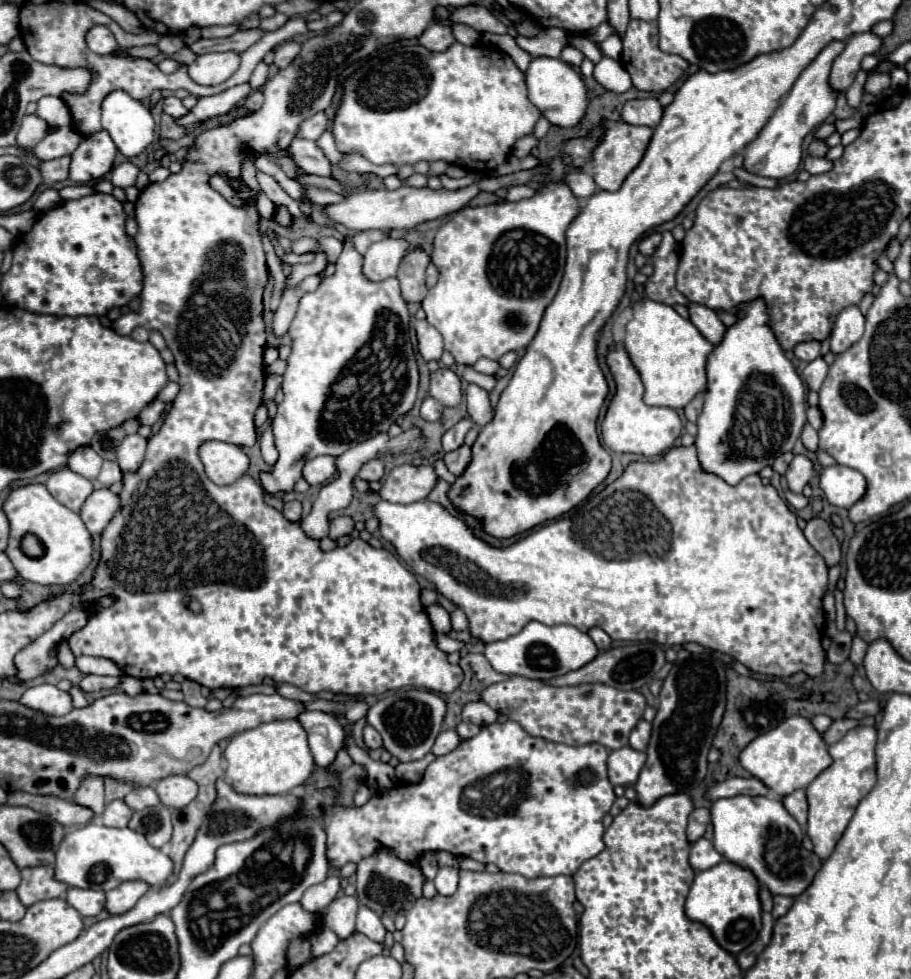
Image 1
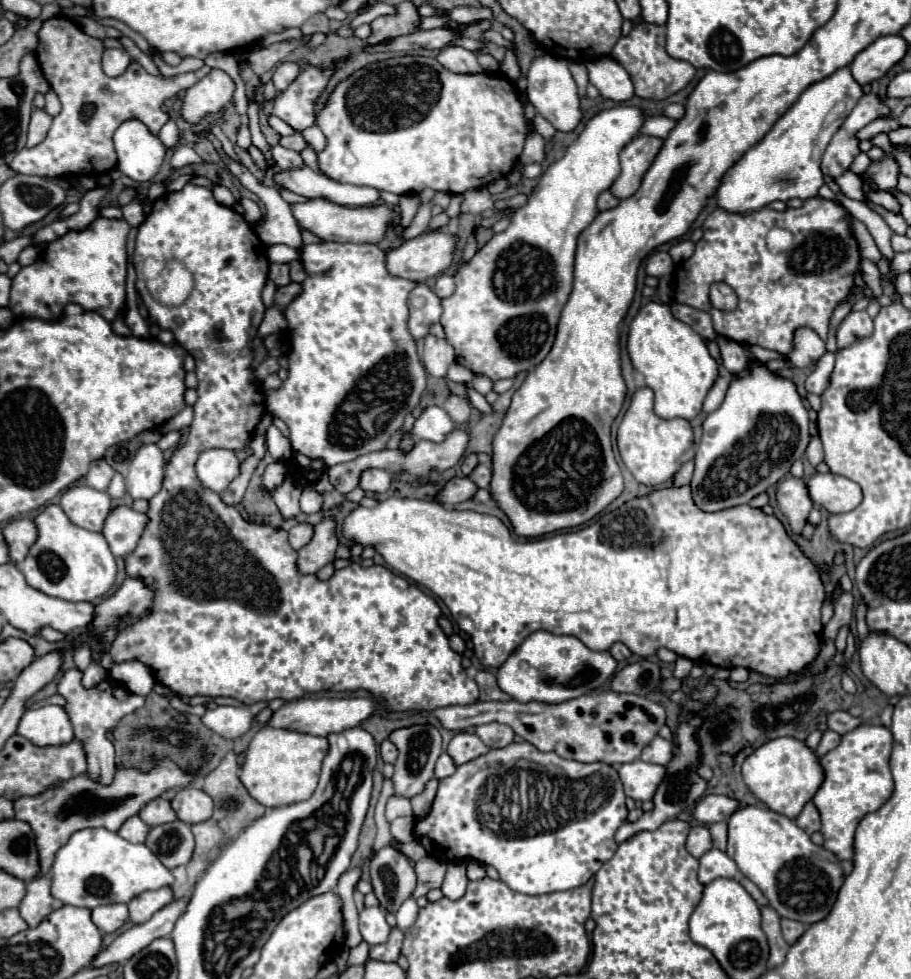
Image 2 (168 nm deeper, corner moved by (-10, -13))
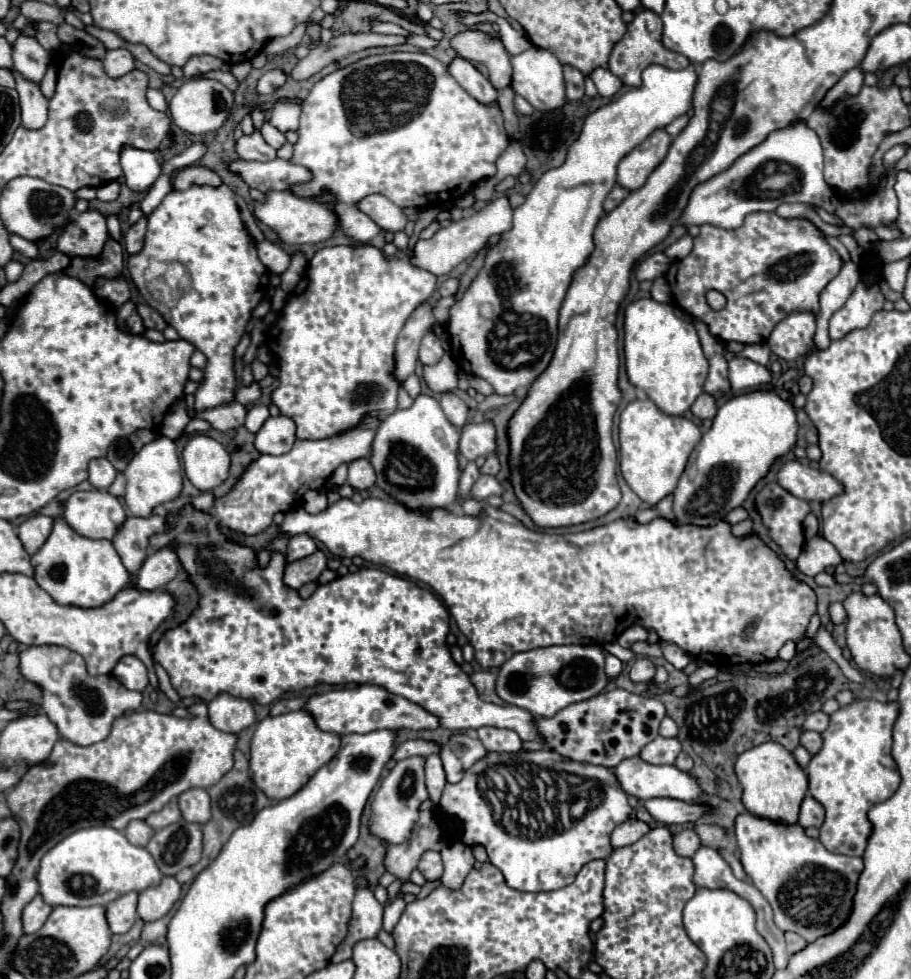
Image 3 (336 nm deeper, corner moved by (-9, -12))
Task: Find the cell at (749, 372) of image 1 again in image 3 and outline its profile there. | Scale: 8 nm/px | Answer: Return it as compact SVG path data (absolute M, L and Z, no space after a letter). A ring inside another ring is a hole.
M753 390L747 394L735 394L723 402L713 418L711 428L703 434L695 446L687 468L673 492L673 512L675 520L683 524L713 524L725 518L733 508L741 506L755 484L767 476L775 460L789 454L797 442L797 414L789 400L781 398L775 390Z

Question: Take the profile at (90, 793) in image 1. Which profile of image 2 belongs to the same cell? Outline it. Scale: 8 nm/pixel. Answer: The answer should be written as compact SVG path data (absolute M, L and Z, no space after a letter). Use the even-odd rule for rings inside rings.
M76 667L62 673L62 677L58 679L58 693L66 699L64 711L70 715L74 737L82 741L82 747L86 751L86 763L88 763L90 777L108 785L114 777L116 761L114 761L114 745L106 735L116 729L122 717L140 709L144 705L144 697L134 695L132 691L126 689L126 685L122 685L116 679L104 679L102 683L98 683L98 687L86 689L82 685L82 671Z

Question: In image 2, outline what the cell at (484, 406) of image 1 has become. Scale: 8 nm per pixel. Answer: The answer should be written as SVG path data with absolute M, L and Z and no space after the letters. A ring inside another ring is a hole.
M466 389L466 395L468 395L468 399L470 399L470 403L476 407L476 409L480 409L482 413L492 413L492 407L486 403L486 399L484 399L484 395L480 395L480 393L476 393L474 389Z

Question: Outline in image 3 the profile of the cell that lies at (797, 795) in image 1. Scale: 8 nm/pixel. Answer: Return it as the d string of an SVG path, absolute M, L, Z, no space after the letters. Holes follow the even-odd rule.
M805 796L803 804L801 804L801 814L799 814L799 824L803 828L809 828L809 826L821 826L825 820L825 810L823 806L813 798L813 796Z

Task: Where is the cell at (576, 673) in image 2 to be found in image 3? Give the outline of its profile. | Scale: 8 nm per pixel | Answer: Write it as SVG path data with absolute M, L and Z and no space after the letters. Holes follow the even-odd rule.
M547 646L513 654L497 674L497 694L513 706L533 716L551 718L573 702L587 700L605 690L609 676L605 674L605 654L599 646Z

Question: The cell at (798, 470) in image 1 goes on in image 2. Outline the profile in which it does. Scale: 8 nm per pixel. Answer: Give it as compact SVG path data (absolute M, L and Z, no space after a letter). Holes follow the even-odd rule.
M796 477L782 479L776 489L776 503L780 511L786 515L792 533L800 535L806 525L808 513L812 509L812 501L808 497L804 479L796 479Z

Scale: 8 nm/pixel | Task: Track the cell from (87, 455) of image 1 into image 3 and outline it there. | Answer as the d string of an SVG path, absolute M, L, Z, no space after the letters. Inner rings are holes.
M97 458L89 464L89 484L97 490L107 490L111 486L111 482L115 480L117 470L111 466L111 462L107 458Z

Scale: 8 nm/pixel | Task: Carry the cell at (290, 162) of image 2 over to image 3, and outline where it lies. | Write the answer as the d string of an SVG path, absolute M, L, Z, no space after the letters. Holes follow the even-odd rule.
M255 130L251 136L241 136L237 142L235 142L235 150L237 154L243 158L243 160L249 160L249 162L269 162L269 160L275 160L277 158L277 150L271 148L263 138L261 134Z

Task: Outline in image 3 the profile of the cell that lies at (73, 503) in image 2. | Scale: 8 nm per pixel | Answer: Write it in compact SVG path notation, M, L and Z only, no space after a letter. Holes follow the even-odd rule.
M89 490L73 492L69 496L63 518L81 536L111 540L117 528L125 522L127 512L107 490Z

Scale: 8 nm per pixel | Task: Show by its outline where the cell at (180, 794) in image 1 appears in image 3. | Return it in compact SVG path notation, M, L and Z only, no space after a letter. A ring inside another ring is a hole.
M193 788L193 790L183 792L179 796L179 810L183 814L183 820L195 822L195 824L205 824L211 818L207 790Z

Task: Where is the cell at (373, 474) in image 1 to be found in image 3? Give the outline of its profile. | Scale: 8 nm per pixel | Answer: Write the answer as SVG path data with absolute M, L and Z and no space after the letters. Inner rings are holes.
M359 458L353 460L349 464L349 478L347 482L355 488L355 490L367 490L377 482L377 474L371 466L371 462L367 458Z

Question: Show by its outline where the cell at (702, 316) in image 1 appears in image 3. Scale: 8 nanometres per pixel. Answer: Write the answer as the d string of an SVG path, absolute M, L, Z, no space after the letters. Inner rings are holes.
M733 356L729 360L729 382L733 386L733 392L753 390L753 388L759 388L761 384L767 384L769 380L771 380L771 374L761 364L741 356Z

